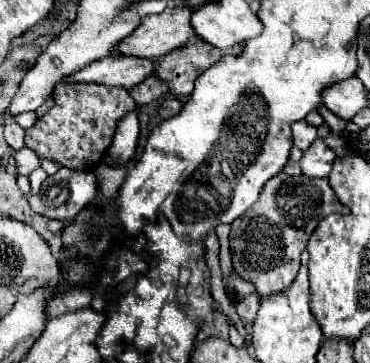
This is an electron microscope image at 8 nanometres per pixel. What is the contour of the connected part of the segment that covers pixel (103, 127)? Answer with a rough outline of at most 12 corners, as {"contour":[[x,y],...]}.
{"contour":[[60,84],[26,130],[40,158],[94,170],[118,120],[126,88]]}

